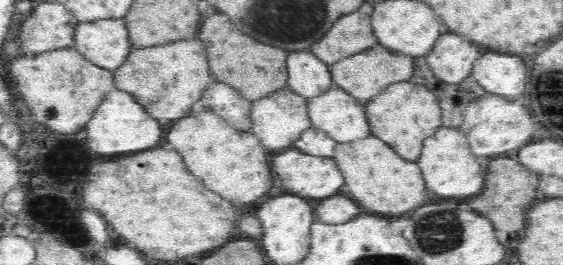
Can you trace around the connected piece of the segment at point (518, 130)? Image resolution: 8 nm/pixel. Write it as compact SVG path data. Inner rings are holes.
M490 93L466 107L463 113L463 123L460 131L468 137L472 153L476 157L490 157L490 159L494 158L492 155L520 149L522 145L530 143L532 135L536 131L534 121L524 107L520 107L520 105L516 105L504 97L490 95Z

